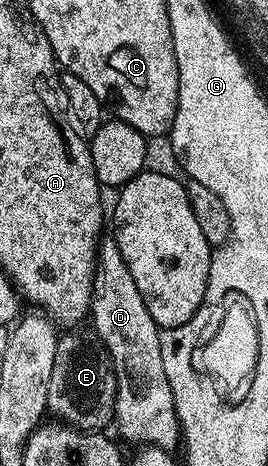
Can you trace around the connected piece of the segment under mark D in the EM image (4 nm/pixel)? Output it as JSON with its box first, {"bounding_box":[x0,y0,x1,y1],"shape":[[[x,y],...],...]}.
{"bounding_box":[91,238,180,449],"shape":[[[112,238],[101,239],[98,244],[96,273],[92,276],[91,320],[97,338],[108,351],[116,377],[114,428],[116,424],[119,439],[129,440],[133,446],[174,449],[180,431],[170,386],[162,370],[161,329],[157,328],[154,318],[150,318],[150,310],[146,310],[134,286],[134,278],[130,278],[128,267]]]}

